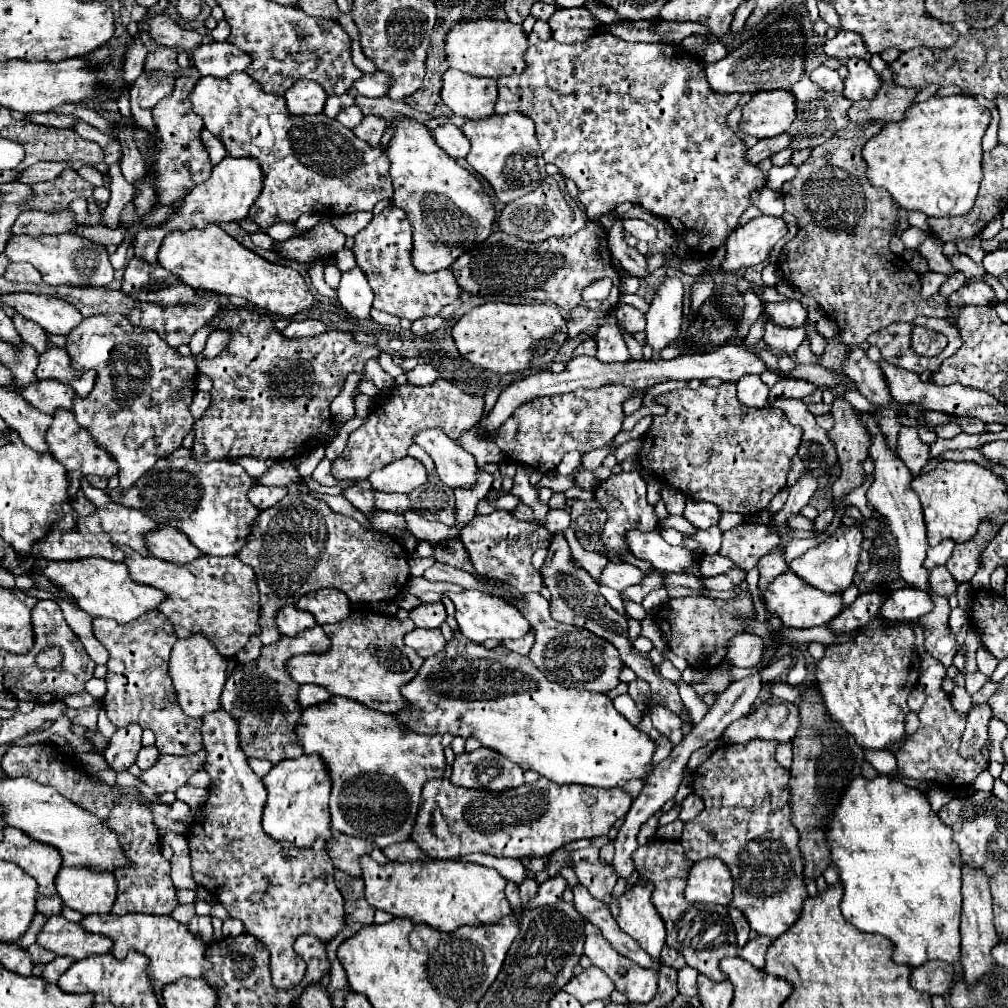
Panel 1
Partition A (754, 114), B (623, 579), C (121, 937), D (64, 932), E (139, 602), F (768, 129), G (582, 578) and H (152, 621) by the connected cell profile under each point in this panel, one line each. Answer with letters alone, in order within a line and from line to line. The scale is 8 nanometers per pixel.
A F
B
C
D
E
G
H

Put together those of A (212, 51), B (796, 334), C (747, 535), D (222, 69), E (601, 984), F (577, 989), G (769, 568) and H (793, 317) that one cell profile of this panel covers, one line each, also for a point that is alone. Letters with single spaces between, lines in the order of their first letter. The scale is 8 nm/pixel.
A D
B
C
E F
G
H

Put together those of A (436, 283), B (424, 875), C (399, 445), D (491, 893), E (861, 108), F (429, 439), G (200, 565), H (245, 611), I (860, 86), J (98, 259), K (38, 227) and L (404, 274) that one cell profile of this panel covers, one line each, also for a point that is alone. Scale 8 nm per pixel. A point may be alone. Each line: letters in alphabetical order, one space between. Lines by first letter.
A L
B D
C
E
F
G H
I
J
K

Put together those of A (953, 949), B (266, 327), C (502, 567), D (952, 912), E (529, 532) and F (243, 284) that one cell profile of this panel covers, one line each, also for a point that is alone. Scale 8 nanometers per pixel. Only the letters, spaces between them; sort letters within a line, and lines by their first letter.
A D
B
C E
F

